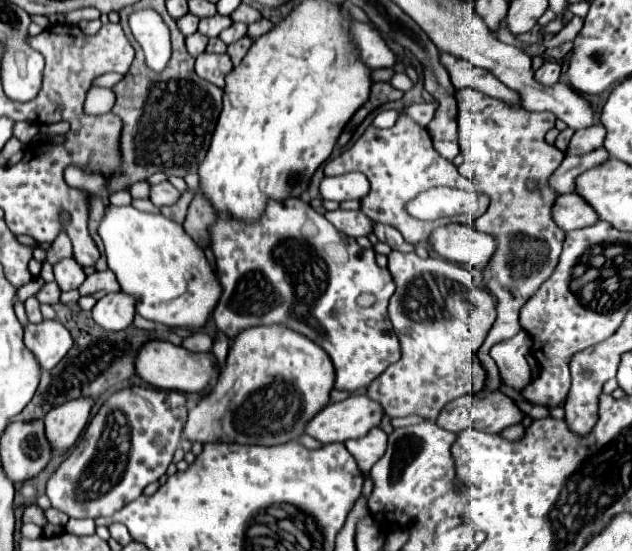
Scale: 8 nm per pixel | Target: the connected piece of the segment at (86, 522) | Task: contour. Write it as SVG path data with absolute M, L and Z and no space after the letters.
M69 519L69 523L65 525L65 531L73 535L93 535L95 523L93 519Z

